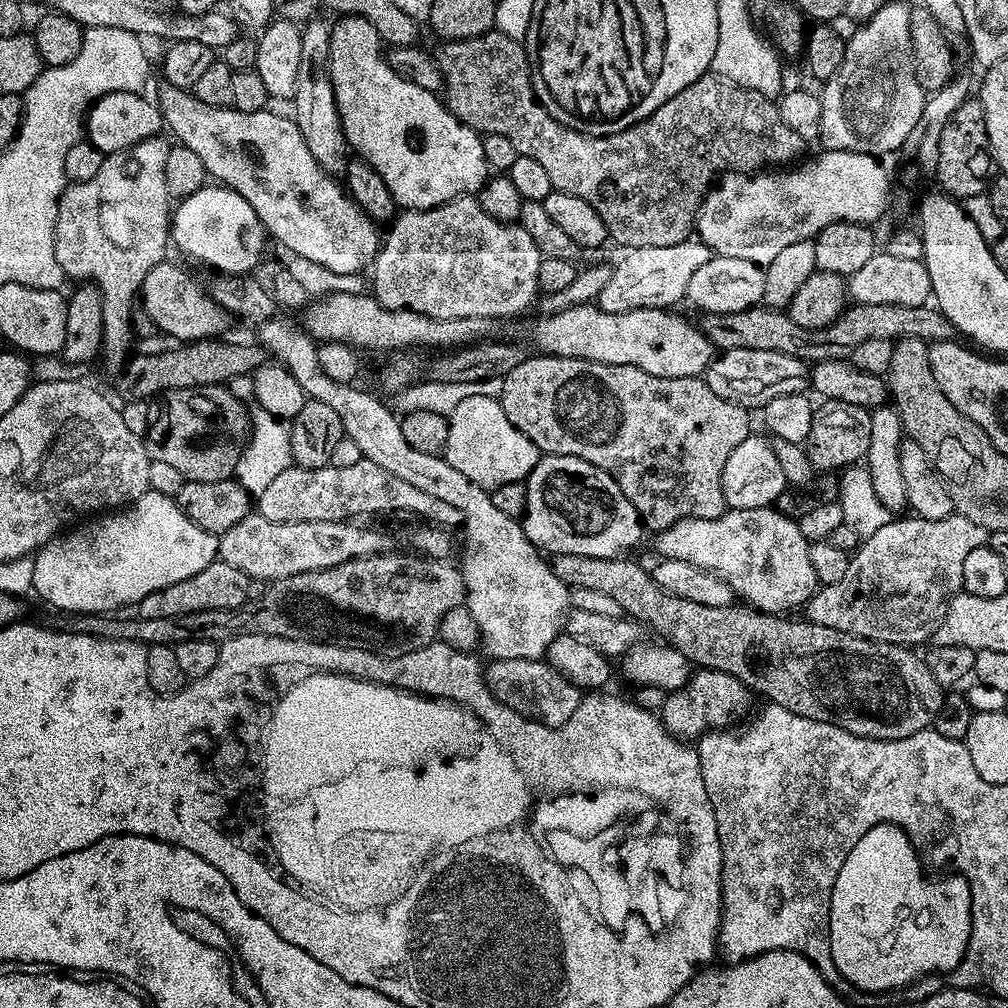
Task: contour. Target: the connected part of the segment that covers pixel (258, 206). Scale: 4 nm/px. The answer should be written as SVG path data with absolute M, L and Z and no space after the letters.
M164 84L161 89L158 107L167 131L172 131L179 143L198 154L213 181L242 194L242 198L254 206L254 214L258 214L271 239L273 236L286 251L336 276L352 276L371 265L382 243L382 232L376 229L377 221L348 195L345 185L333 173L326 172L314 154L310 154L302 139L302 130L298 130L291 115L279 116L271 110L243 113L234 107L206 106L206 102L191 90L169 84Z

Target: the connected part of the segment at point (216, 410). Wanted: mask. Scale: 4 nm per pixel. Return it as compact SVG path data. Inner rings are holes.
M224 384L174 389L155 401L149 418L146 447L149 457L175 466L185 481L218 482L235 473L250 436L250 412Z

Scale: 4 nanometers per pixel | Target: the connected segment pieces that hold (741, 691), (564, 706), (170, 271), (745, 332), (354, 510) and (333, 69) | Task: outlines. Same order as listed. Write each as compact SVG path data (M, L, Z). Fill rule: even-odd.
M700 668L693 671L683 688L669 691L664 700L664 709L658 715L668 731L681 738L699 738L709 730L727 728L735 716L740 716L748 708L750 693L748 688L737 678L725 672L715 672L712 668Z
M506 658L492 660L489 665L484 668L484 683L488 685L494 698L498 698L521 716L555 726L565 724L570 714L574 714L574 710L580 705L582 689L558 670L551 668L543 659Z
M166 258L146 274L144 285L140 288L142 303L150 318L157 323L159 331L165 336L173 336L173 341L189 342L219 337L228 328L229 313L224 311L207 287L203 288L190 273Z
M858 304L845 307L844 313L825 328L803 328L788 316L787 311L767 306L734 310L730 314L705 312L699 317L698 326L713 349L774 350L790 354L805 362L839 360L851 357L852 351L870 338L897 341L902 338L919 338L925 342L953 339L951 322L935 306L898 306L897 304Z
M369 460L354 462L354 466L334 466L329 463L322 468L301 468L293 466L282 470L258 498L258 512L274 523L300 522L334 522L335 520L351 521L360 518L365 512L372 516L375 512L413 512L424 522L436 526L463 525L462 510L434 498L423 490L394 478L394 474L374 466Z
M340 16L337 21L332 24L330 34L328 73L349 149L378 170L401 209L433 208L459 196L479 193L490 175L488 163L482 154L481 133L463 124L437 93L416 86L393 69L385 53L380 53L382 41L378 30L374 30L366 18Z

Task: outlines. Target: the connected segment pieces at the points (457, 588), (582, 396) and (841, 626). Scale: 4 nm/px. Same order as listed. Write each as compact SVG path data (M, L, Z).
M395 551L375 556L356 556L341 565L328 569L310 570L306 573L290 574L281 580L271 581L261 596L253 595L242 606L230 606L230 610L198 610L194 614L178 614L178 618L142 618L129 614L125 620L116 614L98 612L61 612L46 620L47 627L57 632L86 634L107 640L133 640L136 644L171 644L186 642L190 638L206 638L206 642L218 645L239 636L262 634L281 636L291 640L315 640L318 644L342 644L345 648L361 648L375 652L377 656L405 656L437 639L440 620L448 610L465 603L464 579L455 563L429 560L419 555L395 556Z
M532 354L527 360L522 361L519 366L514 366L510 374L503 376L504 385L498 397L502 410L506 410L506 418L534 442L534 446L540 448L541 453L549 456L573 456L583 458L594 466L601 468L630 498L634 510L638 510L641 521L645 529L659 534L665 532L674 522L685 520L686 518L718 518L726 511L724 495L722 494L722 466L726 464L726 458L736 449L742 441L750 434L748 428L749 409L743 404L736 404L733 400L718 398L714 390L698 376L690 378L658 378L654 374L646 374L646 370L638 370L634 366L614 366L613 364L603 364L602 362L590 362L589 360L579 360L578 358L566 358L565 356L549 356L547 354Z
M953 514L941 520L923 520L913 515L912 520L889 519L882 530L863 537L859 548L848 561L845 576L838 582L817 587L806 605L807 619L813 624L830 626L848 638L877 640L880 645L899 644L917 646L933 635L934 629L948 607L948 601L961 591L962 565L970 550L987 545L989 531L970 518Z

